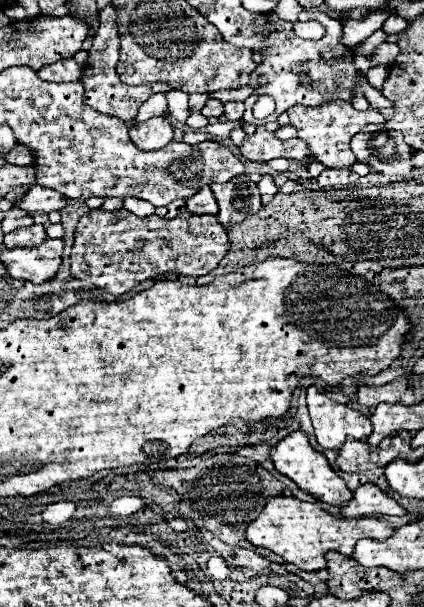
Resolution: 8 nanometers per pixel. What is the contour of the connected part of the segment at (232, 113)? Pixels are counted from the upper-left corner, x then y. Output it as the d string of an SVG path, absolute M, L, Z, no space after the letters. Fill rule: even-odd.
M227 102L225 104L225 114L229 120L241 120L245 112L245 104L243 102Z

